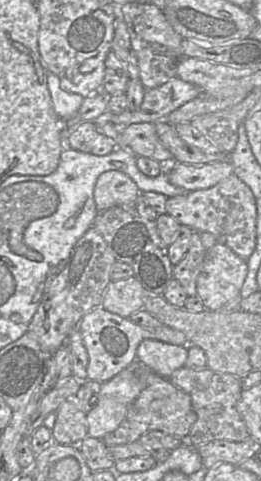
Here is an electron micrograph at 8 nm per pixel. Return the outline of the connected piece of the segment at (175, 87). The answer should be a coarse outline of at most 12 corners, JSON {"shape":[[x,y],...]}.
{"shape":[[174,77],[145,89],[138,109],[107,110],[91,122],[154,124],[201,94]]}

